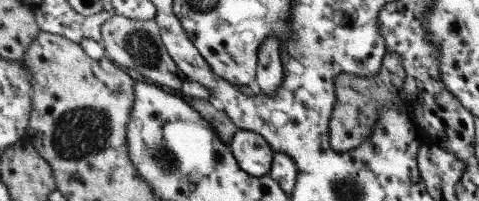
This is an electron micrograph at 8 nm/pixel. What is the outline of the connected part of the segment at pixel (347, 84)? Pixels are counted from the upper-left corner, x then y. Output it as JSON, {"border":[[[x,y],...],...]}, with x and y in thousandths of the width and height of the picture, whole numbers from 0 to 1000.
{"border":[[[806,264],[793,313],[793,353],[779,388],[741,383],[733,368],[704,368],[697,383],[699,512],[687,582],[685,706],[695,751],[724,756],[745,736],[775,672],[775,637],[787,587],[787,547],[800,527],[816,537],[816,478],[839,468],[843,348],[827,264]]]}

